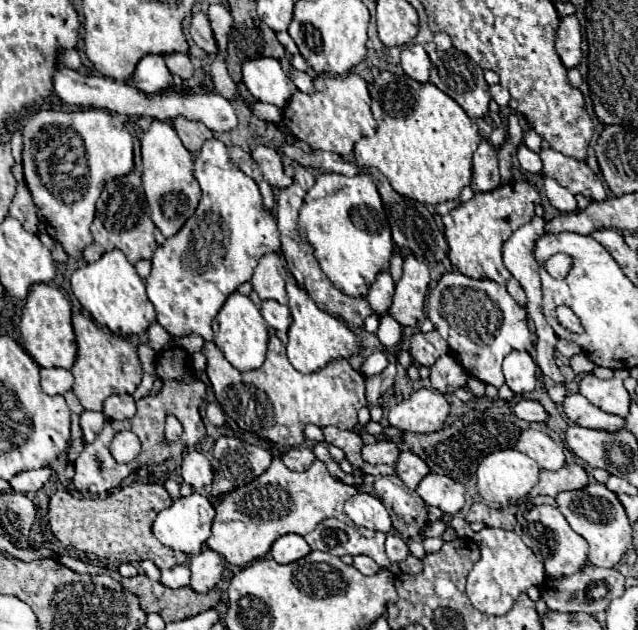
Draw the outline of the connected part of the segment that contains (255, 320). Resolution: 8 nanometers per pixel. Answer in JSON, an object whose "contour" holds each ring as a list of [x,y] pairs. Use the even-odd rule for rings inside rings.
{"contour":[[[234,292],[224,306],[220,308],[218,316],[216,316],[216,324],[218,328],[214,330],[214,344],[224,352],[226,360],[238,368],[238,370],[254,370],[260,368],[264,358],[266,358],[266,346],[268,346],[268,330],[266,324],[260,316],[260,310],[254,306],[254,302],[240,294]]]}

